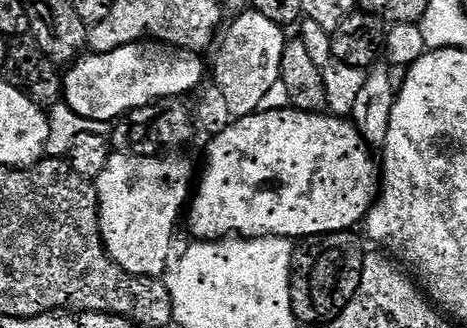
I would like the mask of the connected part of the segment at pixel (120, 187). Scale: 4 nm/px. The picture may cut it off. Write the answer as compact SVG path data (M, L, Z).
M117 150L98 174L95 187L101 241L109 257L136 276L164 277L171 264L169 247L173 244L173 227L191 196L188 166L177 154L138 156Z

